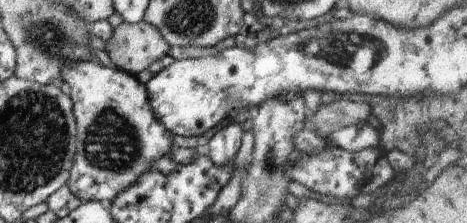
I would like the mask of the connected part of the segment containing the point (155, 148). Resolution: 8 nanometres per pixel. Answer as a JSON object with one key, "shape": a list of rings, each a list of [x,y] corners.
{"shape":[[[67,61],[60,70],[62,82],[69,86],[68,97],[76,122],[76,151],[67,186],[70,194],[80,200],[100,201],[106,205],[119,192],[133,184],[147,169],[151,160],[167,156],[171,148],[170,132],[165,130],[150,109],[146,88],[136,77],[117,68],[101,66],[97,61]]]}

